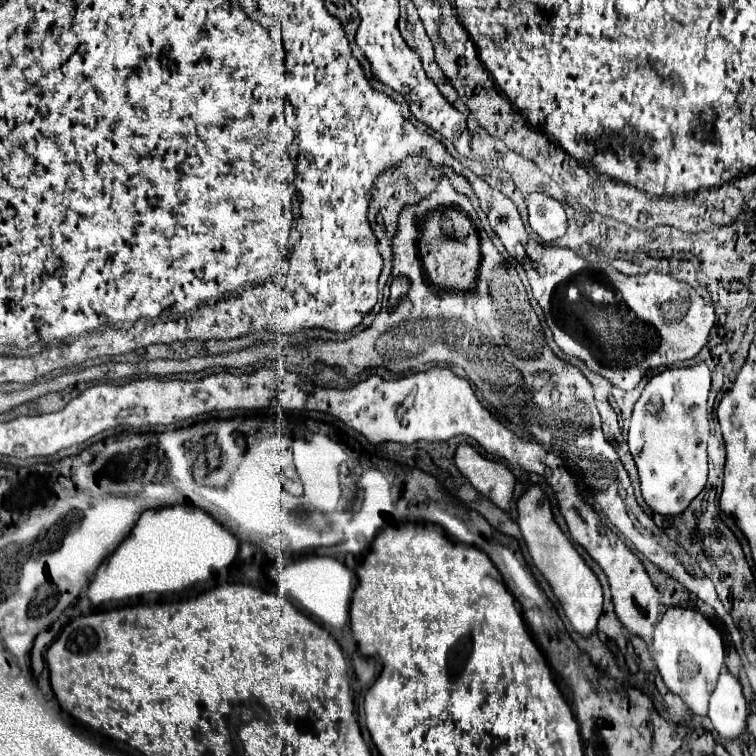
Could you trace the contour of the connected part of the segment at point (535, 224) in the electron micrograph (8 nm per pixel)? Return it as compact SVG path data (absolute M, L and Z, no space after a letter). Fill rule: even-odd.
M535 192L527 196L529 224L546 242L562 237L567 232L567 214L559 200Z

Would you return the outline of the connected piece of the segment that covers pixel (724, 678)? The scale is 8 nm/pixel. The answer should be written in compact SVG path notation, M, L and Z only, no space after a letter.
M727 670L719 674L717 686L711 694L709 718L723 740L739 738L747 728L747 702L741 684Z

